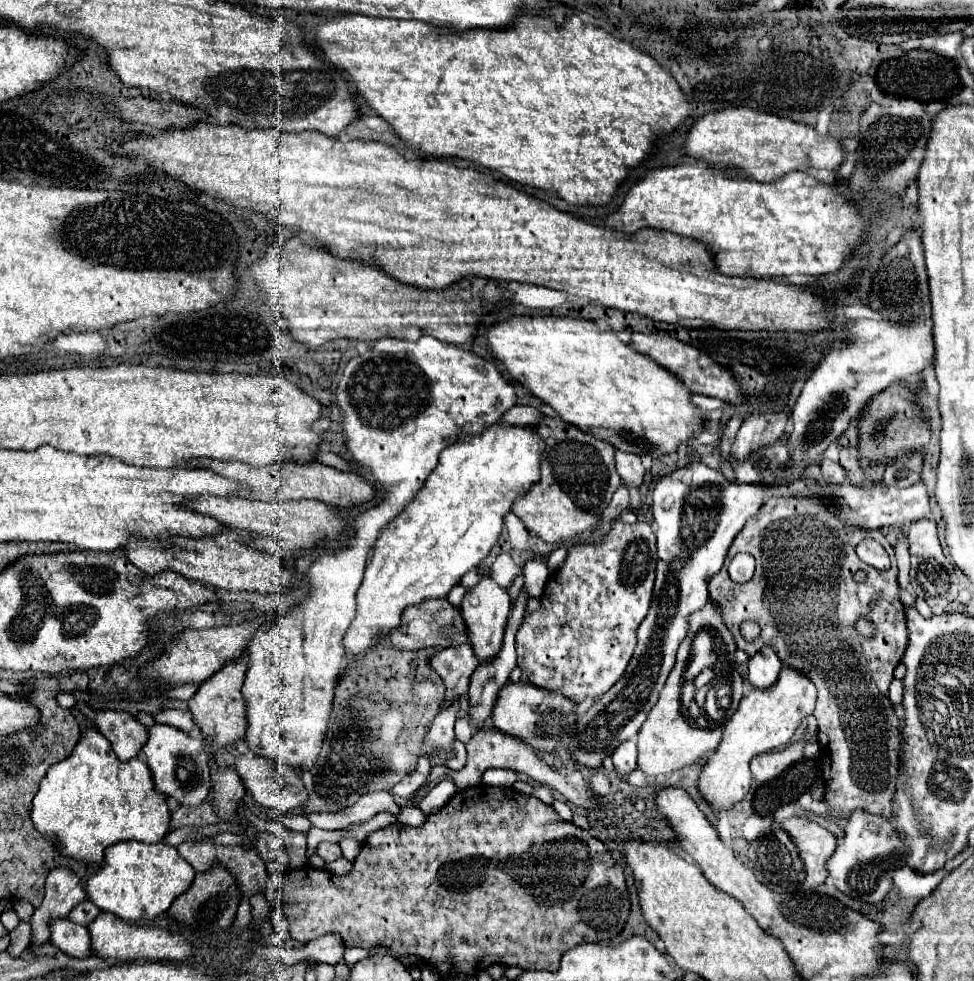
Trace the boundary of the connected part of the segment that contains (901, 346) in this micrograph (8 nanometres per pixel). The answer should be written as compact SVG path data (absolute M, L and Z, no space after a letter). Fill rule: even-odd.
M930 317L916 319L910 325L854 319L844 325L844 337L836 339L818 363L814 373L802 385L802 391L792 409L792 433L788 435L790 467L776 469L778 487L786 487L814 463L830 443L834 443L848 425L858 417L862 407L890 383L910 379L924 371L934 361L932 321ZM800 447L800 453L798 453Z

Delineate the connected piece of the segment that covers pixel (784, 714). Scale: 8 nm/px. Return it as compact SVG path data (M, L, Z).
M784 665L774 687L754 687L746 697L742 697L736 713L724 727L722 743L718 745L716 753L706 761L698 777L698 789L706 797L706 801L710 801L710 805L716 809L728 809L738 803L750 789L750 759L760 753L768 753L772 749L788 745L800 723L806 721L808 715L812 715L814 703L814 683L802 671Z

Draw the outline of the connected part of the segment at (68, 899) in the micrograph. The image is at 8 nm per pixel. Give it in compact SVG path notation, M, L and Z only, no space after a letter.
M54 867L48 871L44 891L44 901L30 919L34 943L46 943L50 939L48 921L54 917L68 917L72 907L86 897L78 875L74 875L68 867Z

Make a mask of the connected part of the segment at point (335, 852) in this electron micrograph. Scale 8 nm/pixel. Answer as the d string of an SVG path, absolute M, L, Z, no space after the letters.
M320 843L318 849L316 849L316 853L318 853L326 863L336 861L338 857L342 857L342 851L340 851L340 845L338 845L338 843Z

